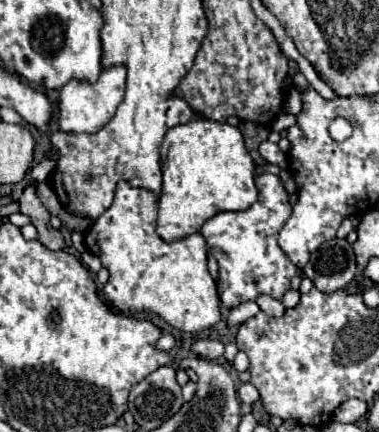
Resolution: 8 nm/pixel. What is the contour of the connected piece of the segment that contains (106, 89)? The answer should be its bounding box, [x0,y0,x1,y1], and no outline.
[58,67,126,133]

